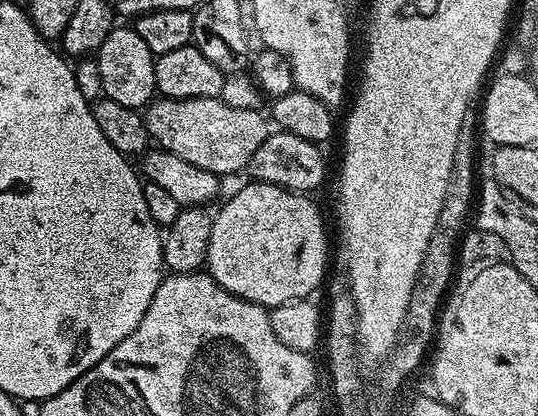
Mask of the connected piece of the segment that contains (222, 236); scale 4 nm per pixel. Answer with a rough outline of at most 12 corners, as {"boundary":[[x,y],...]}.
{"boundary":[[247,181],[222,200],[206,274],[268,309],[314,296],[314,198]]}

